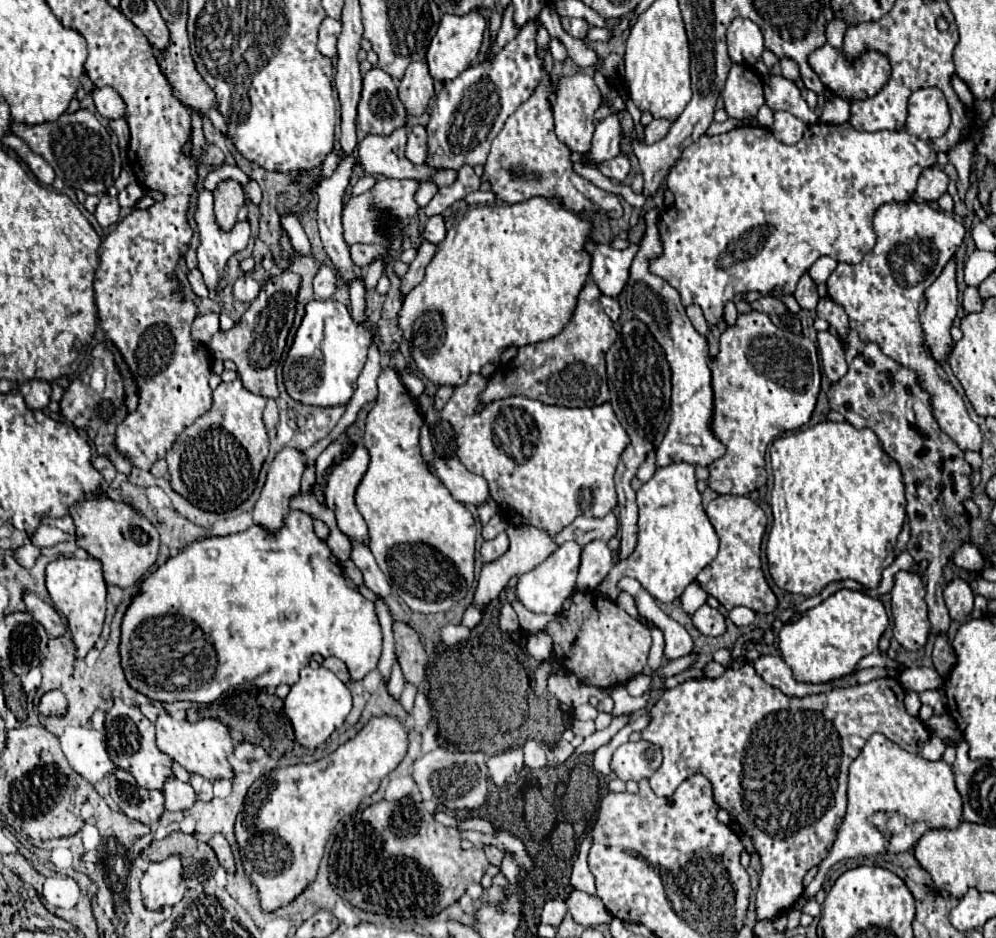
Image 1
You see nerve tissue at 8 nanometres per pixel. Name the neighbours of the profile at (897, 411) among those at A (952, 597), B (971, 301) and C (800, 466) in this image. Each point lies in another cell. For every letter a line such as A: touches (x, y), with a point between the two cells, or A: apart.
A: touches (945, 602)
B: apart
C: touches (888, 456)

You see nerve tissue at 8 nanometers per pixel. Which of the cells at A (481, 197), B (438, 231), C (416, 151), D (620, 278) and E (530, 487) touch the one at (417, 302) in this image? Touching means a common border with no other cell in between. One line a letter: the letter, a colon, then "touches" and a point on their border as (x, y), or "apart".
A: touches (484, 204)
B: touches (443, 238)
C: apart
D: touches (590, 258)
E: touches (466, 379)

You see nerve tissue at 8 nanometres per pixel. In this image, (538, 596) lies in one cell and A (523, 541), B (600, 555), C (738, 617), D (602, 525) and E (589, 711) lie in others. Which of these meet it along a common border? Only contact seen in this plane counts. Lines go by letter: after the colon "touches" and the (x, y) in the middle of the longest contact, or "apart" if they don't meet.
A: touches (541, 562)
B: touches (578, 567)
C: apart
D: touches (570, 540)
E: apart

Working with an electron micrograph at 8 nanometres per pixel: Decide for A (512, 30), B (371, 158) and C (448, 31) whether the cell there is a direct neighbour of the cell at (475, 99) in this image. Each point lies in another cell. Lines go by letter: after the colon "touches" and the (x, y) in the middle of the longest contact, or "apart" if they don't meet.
A: touches (508, 41)
B: touches (440, 169)
C: touches (459, 74)

